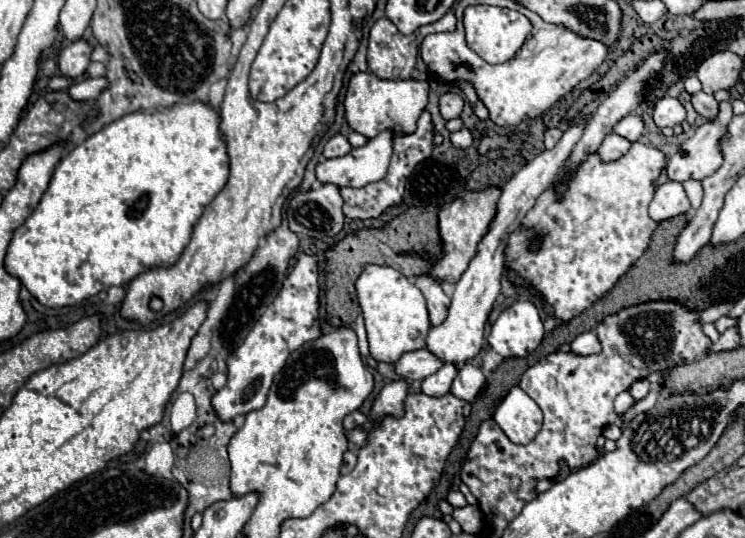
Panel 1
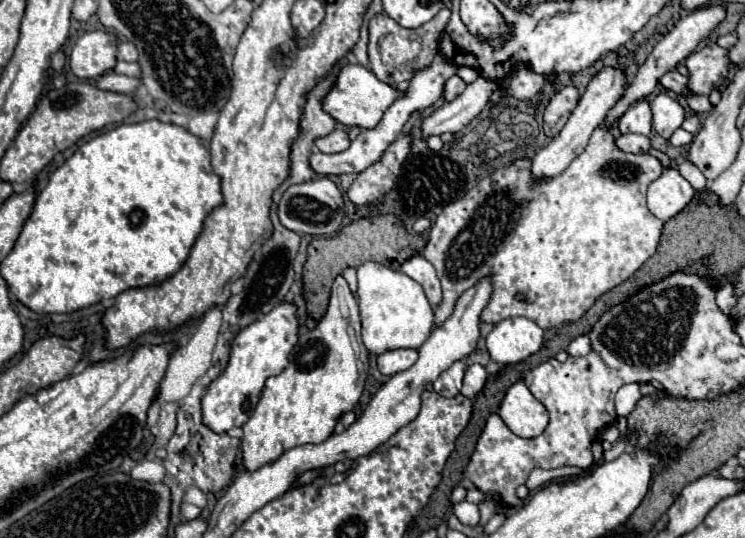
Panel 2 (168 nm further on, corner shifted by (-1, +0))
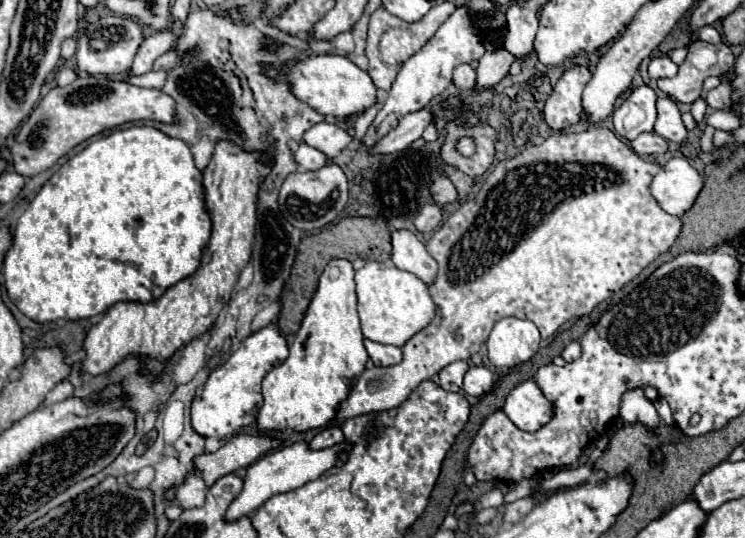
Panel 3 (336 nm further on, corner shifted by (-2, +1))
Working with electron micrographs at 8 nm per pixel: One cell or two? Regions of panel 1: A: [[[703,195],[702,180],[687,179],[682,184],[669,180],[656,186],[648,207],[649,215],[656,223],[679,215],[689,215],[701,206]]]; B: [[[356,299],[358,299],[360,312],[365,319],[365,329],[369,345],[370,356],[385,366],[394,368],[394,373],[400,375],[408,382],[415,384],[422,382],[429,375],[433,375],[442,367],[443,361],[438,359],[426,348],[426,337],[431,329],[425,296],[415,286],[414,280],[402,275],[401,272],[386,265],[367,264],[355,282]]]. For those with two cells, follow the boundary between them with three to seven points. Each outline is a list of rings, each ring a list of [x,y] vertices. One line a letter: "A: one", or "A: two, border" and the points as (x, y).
A: two, border (682, 183), (686, 197), (691, 211)
B: two, border (425, 348), (408, 350), (389, 365)

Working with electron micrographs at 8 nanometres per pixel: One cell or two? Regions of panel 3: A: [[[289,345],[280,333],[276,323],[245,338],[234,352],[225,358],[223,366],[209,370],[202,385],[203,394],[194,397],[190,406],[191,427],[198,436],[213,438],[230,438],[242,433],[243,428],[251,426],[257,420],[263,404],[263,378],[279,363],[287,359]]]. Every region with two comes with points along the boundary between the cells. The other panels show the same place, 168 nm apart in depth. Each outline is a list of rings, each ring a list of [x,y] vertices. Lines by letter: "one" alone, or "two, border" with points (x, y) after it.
A: one

